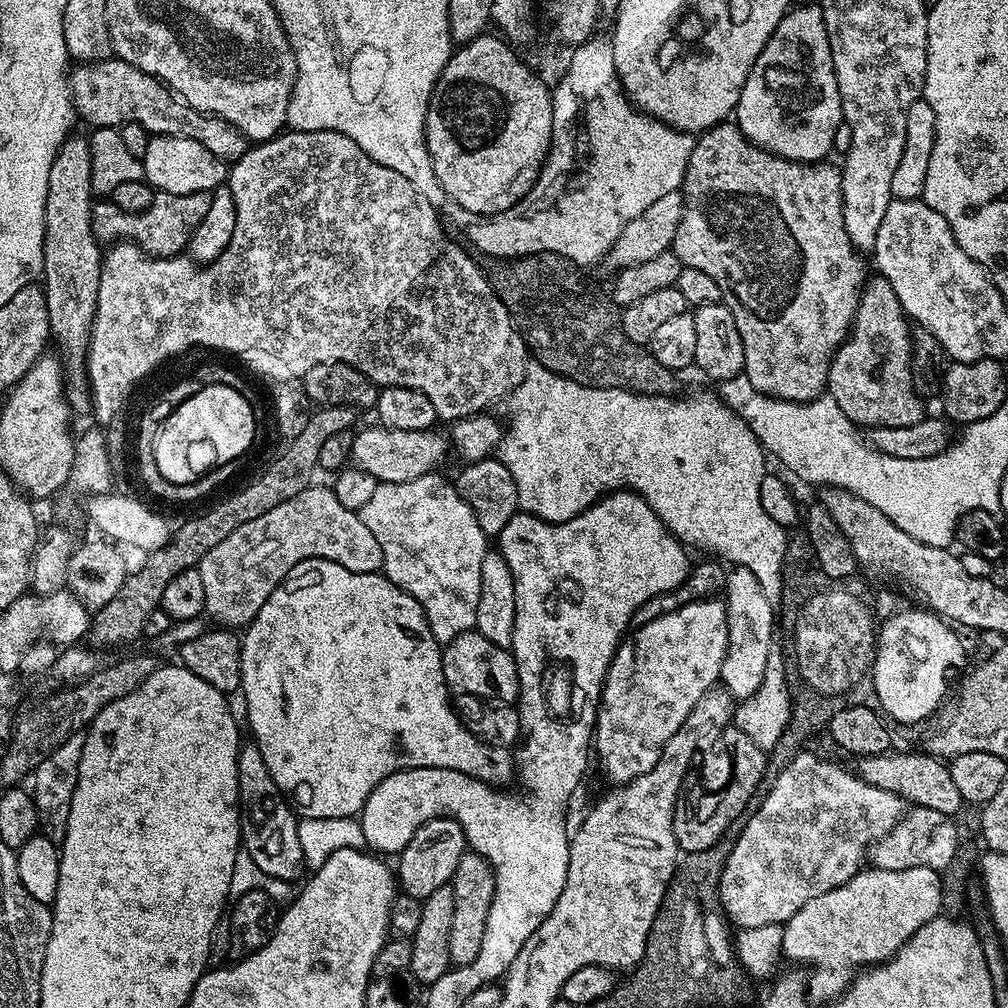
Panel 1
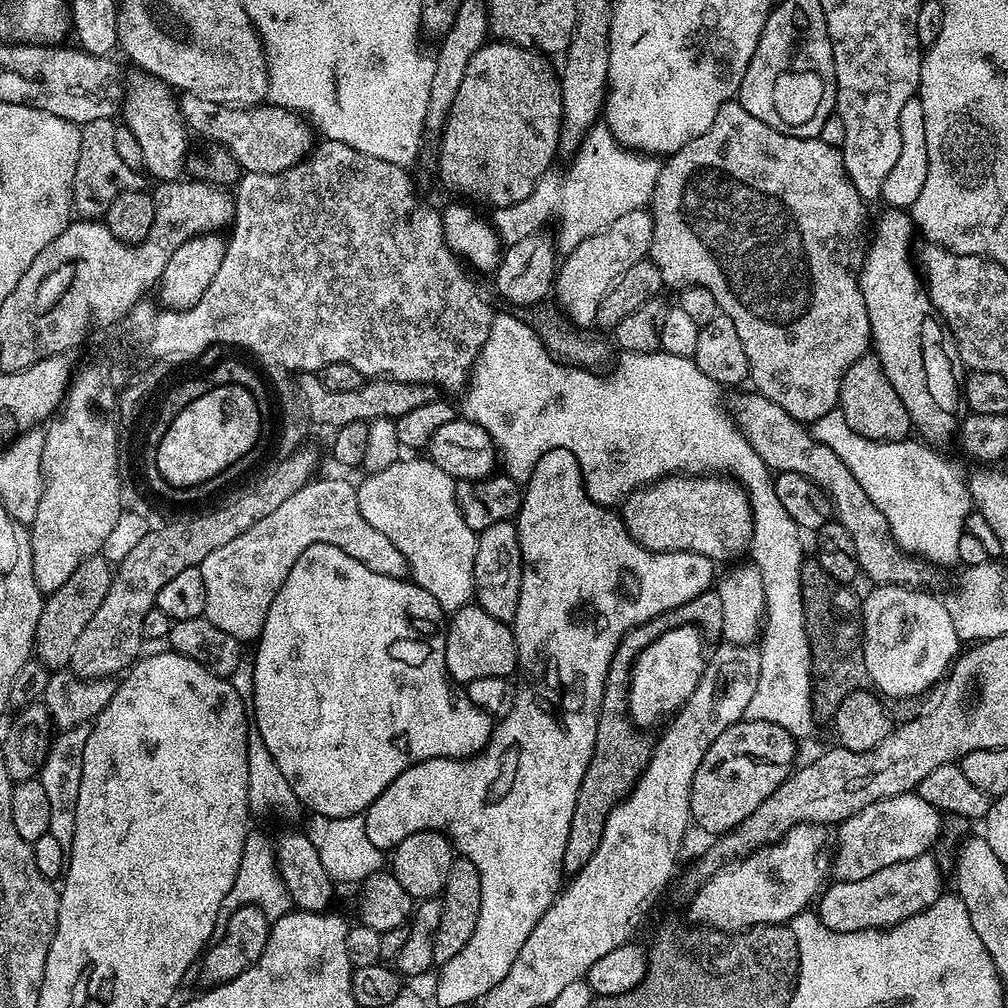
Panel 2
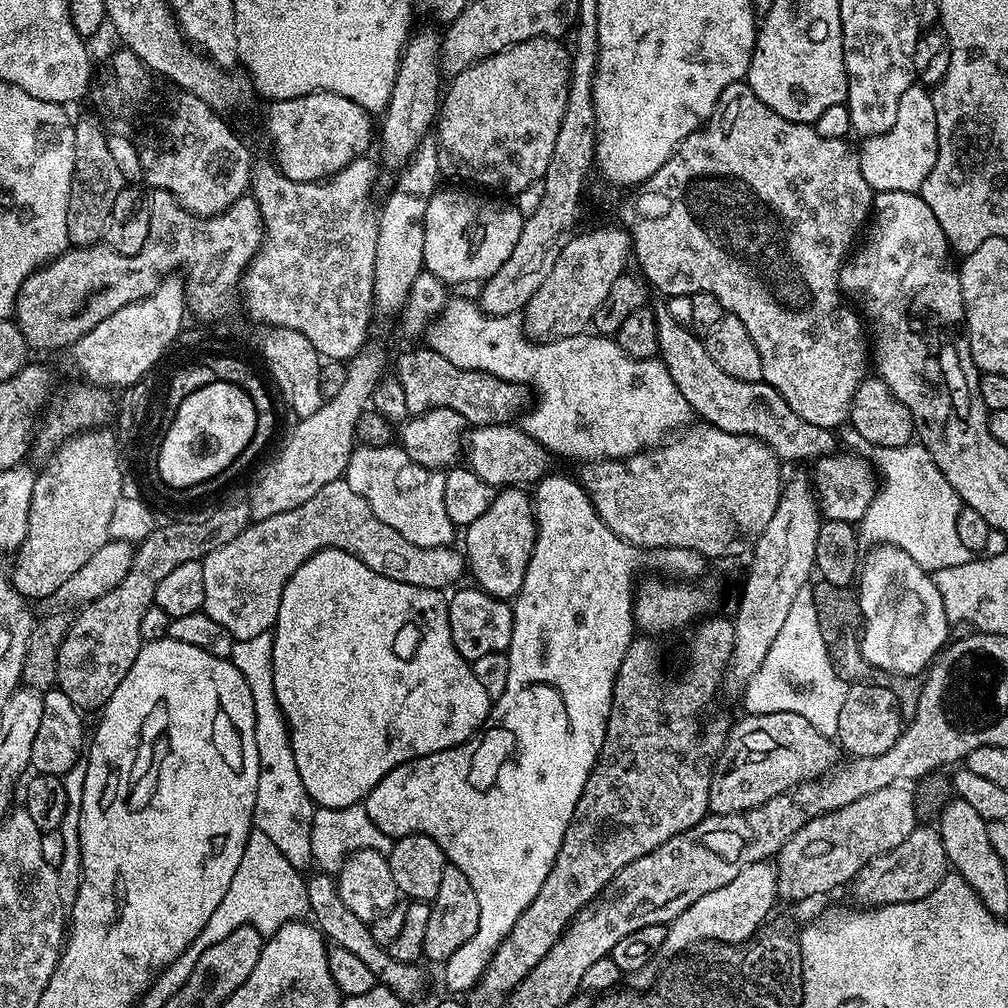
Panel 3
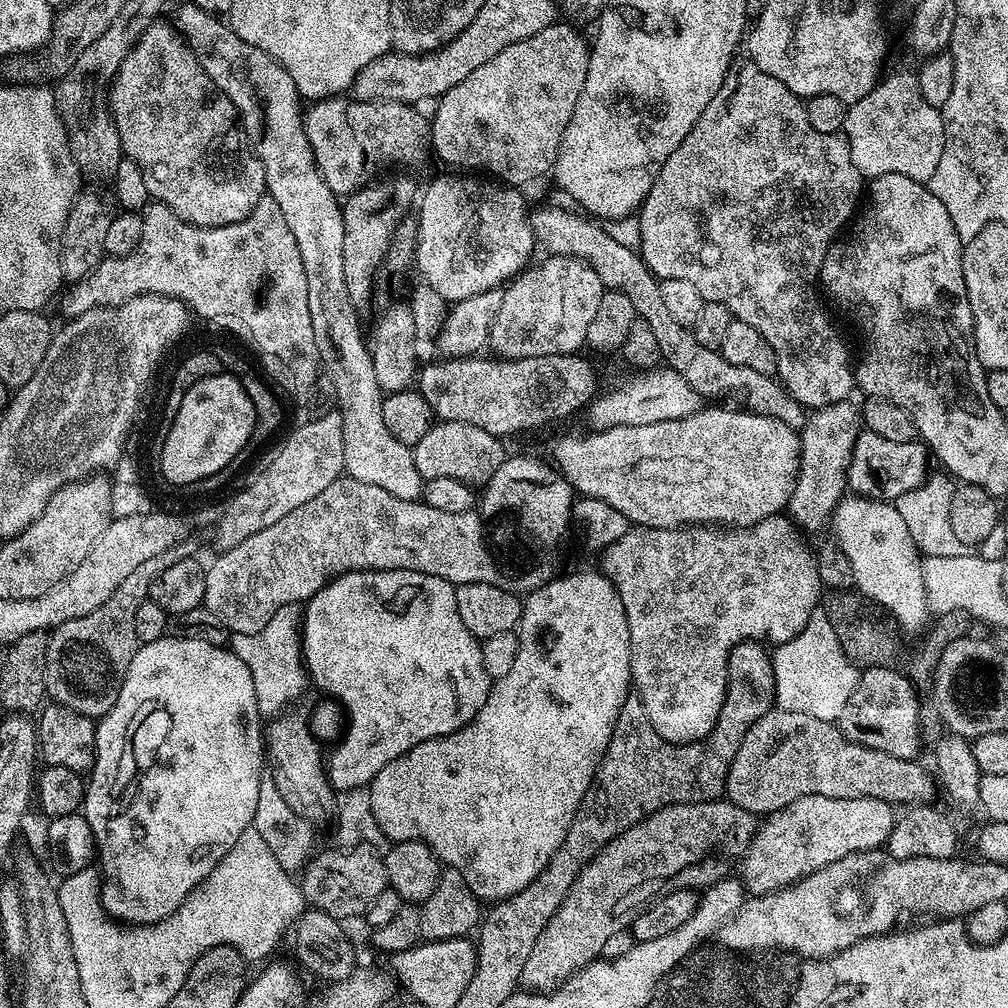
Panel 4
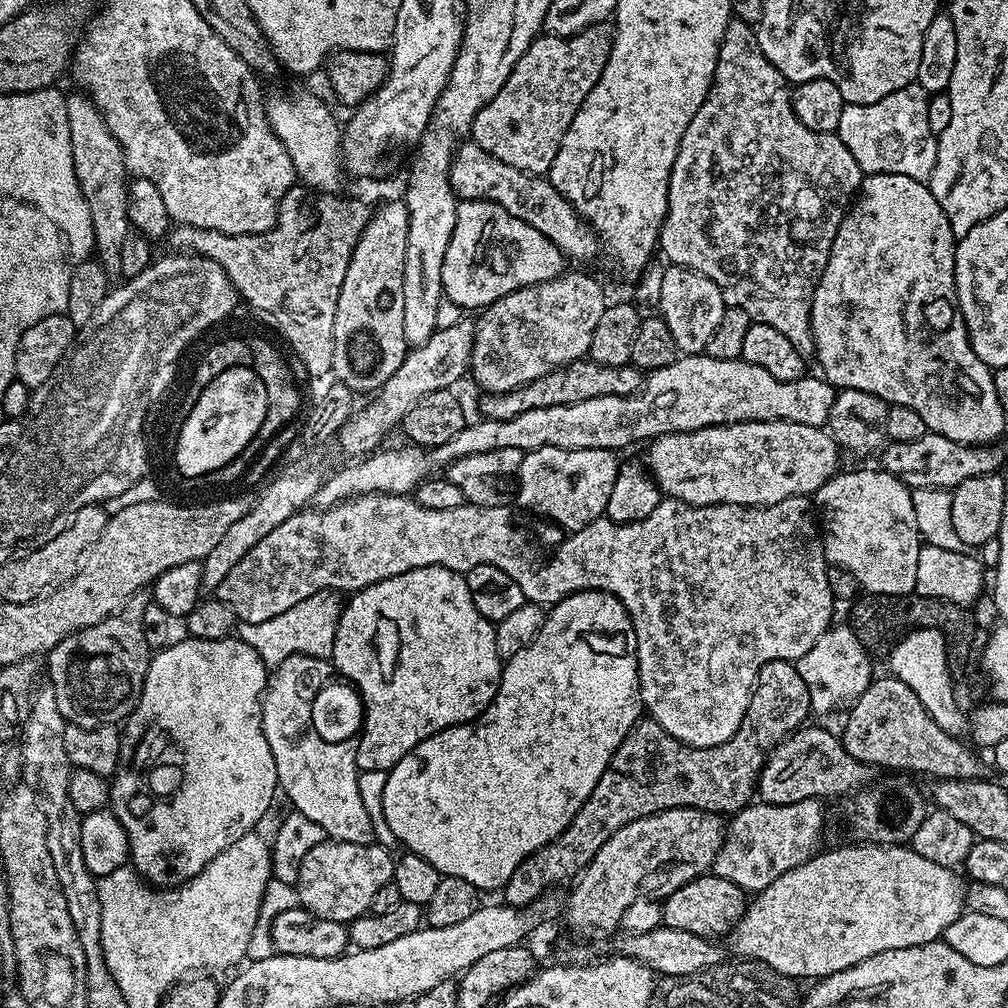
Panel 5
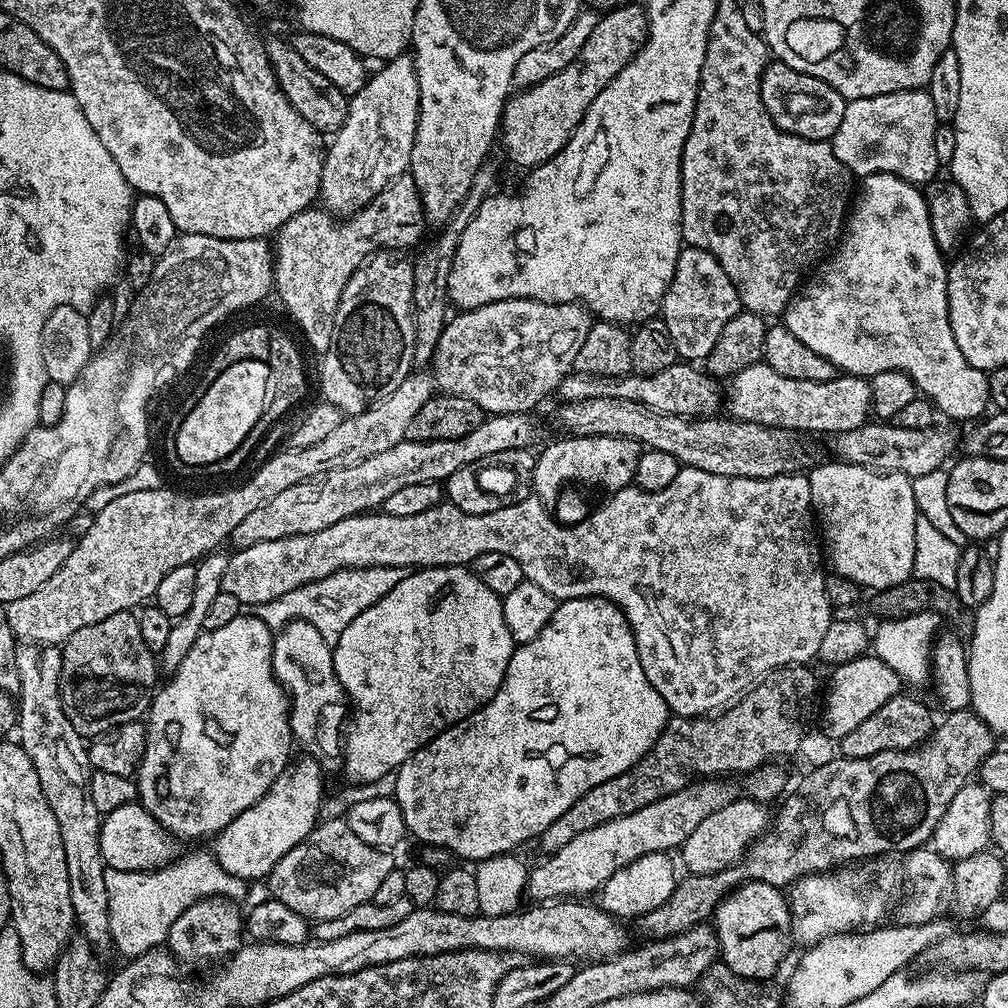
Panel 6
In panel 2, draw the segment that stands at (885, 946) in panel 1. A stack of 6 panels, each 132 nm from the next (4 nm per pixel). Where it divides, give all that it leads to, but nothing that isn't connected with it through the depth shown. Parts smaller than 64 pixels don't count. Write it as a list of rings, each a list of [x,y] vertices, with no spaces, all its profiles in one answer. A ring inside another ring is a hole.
[[[932,854],[910,858],[906,862],[886,866],[886,870],[878,870],[878,874],[870,874],[870,878],[832,882],[832,885],[829,883],[819,897],[818,915],[831,932],[864,932],[868,928],[891,928],[929,908],[942,895],[940,881],[942,875]]]

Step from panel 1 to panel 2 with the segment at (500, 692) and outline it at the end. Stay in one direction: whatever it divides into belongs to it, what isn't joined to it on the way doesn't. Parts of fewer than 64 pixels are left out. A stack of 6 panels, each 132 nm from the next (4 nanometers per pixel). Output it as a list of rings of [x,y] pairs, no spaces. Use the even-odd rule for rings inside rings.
[[[469,602],[446,620],[446,670],[457,685],[467,686],[474,678],[511,677],[517,671],[516,636],[505,621],[490,618],[480,605]]]

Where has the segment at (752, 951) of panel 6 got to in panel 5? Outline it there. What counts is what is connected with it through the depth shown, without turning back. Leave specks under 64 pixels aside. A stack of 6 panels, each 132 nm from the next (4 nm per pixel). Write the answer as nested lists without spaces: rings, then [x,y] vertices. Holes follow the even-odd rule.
[[[715,874],[699,876],[681,888],[673,888],[663,897],[663,927],[686,930],[709,938],[727,937],[735,929],[746,907],[746,893],[734,882]]]

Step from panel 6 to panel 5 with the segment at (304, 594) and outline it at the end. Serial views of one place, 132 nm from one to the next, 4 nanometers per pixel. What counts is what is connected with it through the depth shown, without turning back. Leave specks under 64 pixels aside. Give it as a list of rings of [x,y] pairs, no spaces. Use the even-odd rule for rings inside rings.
[[[327,588],[318,594],[310,594],[310,598],[302,598],[290,610],[278,614],[278,618],[270,618],[266,622],[257,624],[241,623],[238,628],[239,635],[244,638],[261,636],[264,641],[258,644],[258,651],[262,662],[269,668],[277,668],[283,660],[290,658],[295,652],[307,656],[331,657],[334,650],[334,638],[338,630],[340,613],[343,612],[345,601],[341,593]]]

